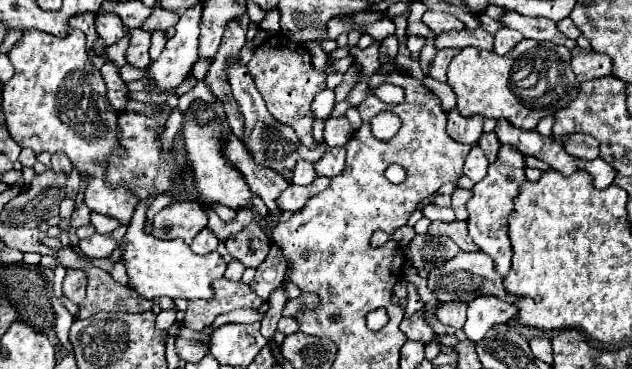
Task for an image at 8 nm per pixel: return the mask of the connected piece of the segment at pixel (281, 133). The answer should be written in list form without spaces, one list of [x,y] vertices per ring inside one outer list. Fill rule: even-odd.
[[[239,61],[235,65],[231,65],[227,69],[227,75],[229,75],[229,83],[231,83],[231,89],[233,89],[233,97],[239,105],[239,111],[243,113],[243,119],[245,119],[245,127],[243,127],[243,145],[247,147],[247,151],[251,153],[251,157],[255,159],[255,163],[263,165],[263,167],[271,167],[273,171],[281,173],[281,171],[291,171],[297,163],[297,159],[301,155],[307,155],[309,149],[307,147],[299,147],[297,143],[297,135],[291,127],[279,123],[273,119],[273,115],[267,111],[265,103],[263,103],[263,97],[259,95],[247,67],[243,67]]]

